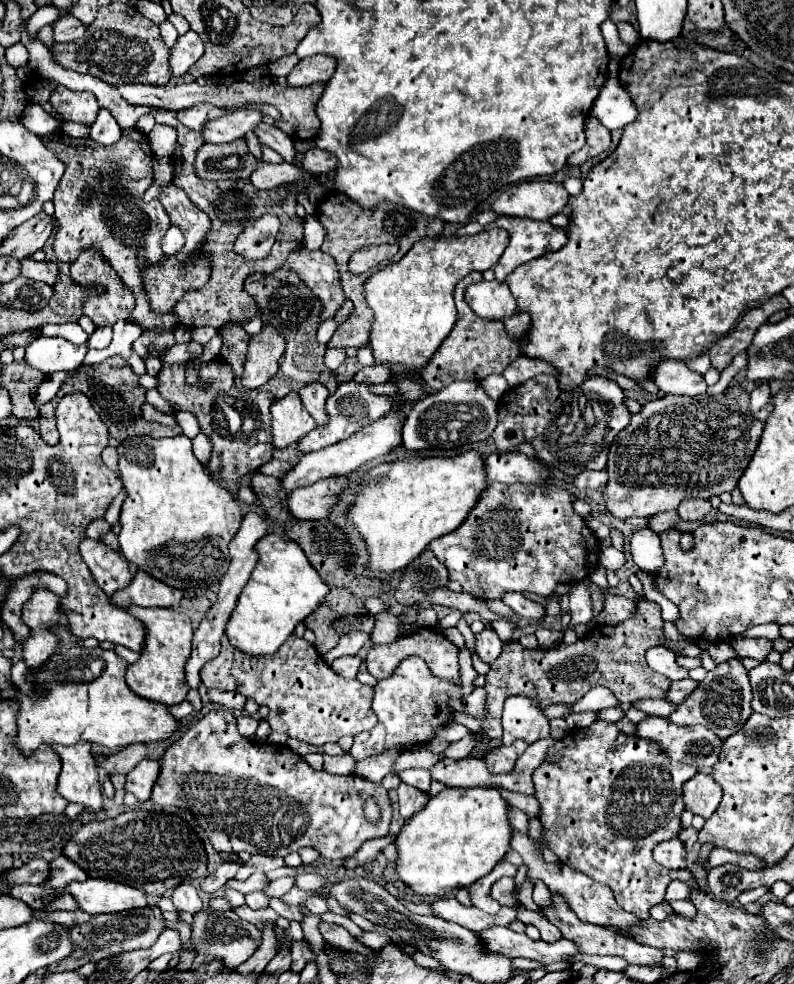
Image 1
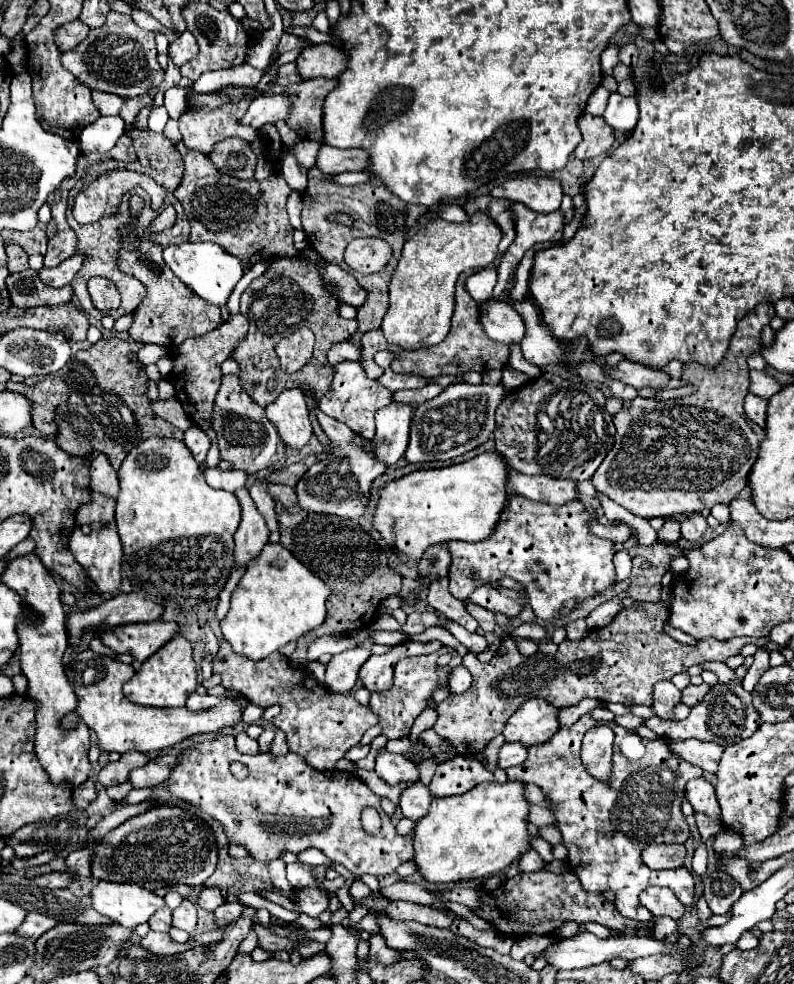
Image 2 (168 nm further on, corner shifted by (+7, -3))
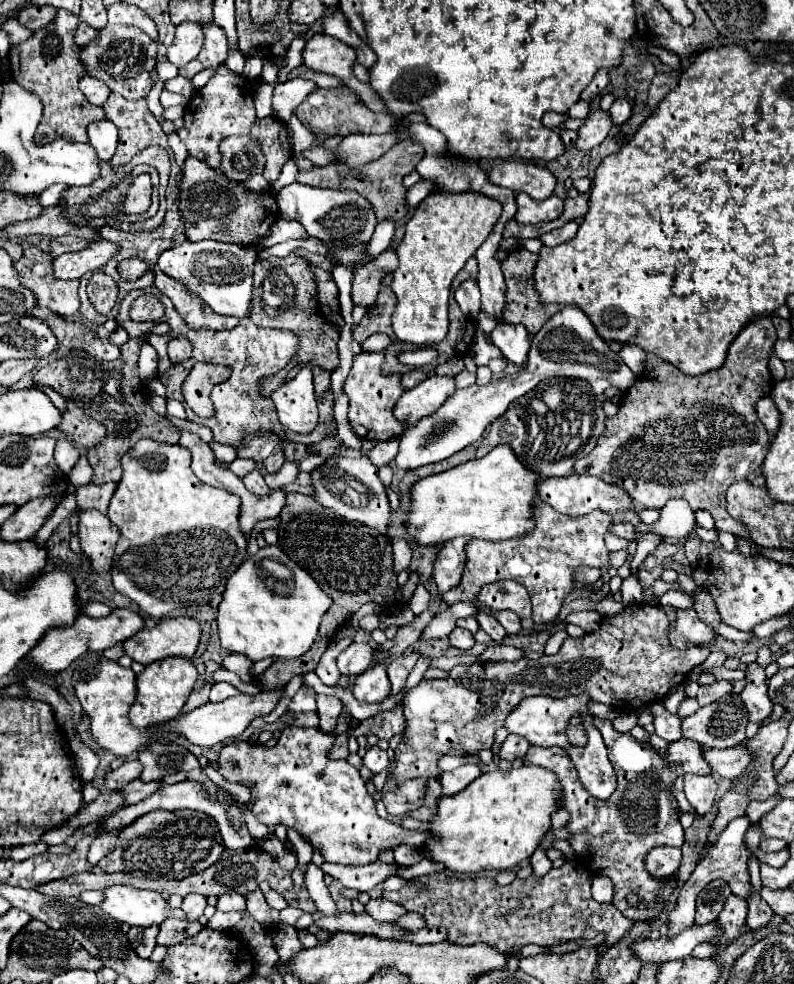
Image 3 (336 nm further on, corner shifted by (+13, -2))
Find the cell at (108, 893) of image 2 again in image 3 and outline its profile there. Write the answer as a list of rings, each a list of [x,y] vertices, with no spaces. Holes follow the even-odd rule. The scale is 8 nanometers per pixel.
[[[111,886],[105,892],[101,908],[119,924],[161,926],[167,918],[186,919],[181,909],[171,909],[159,892],[139,890],[133,886]]]

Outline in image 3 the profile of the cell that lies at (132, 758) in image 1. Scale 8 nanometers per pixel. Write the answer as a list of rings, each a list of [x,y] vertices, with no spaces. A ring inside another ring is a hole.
[[[129,760],[129,762],[123,762],[119,768],[111,770],[107,776],[105,776],[105,786],[109,790],[121,790],[123,786],[127,786],[129,782],[137,780],[139,774],[141,774],[143,766],[139,760]]]

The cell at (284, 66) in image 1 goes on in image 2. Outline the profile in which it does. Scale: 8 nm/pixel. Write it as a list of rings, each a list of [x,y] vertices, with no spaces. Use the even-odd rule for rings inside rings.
[[[285,63],[279,67],[279,71],[277,71],[277,83],[279,85],[291,85],[291,83],[299,83],[299,81],[303,81],[303,79],[297,75],[295,63]]]

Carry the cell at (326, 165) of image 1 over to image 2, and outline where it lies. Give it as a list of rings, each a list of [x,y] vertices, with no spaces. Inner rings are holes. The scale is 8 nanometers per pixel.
[[[323,145],[319,149],[315,165],[327,175],[337,175],[343,171],[363,171],[367,165],[367,155],[363,149],[335,149]]]

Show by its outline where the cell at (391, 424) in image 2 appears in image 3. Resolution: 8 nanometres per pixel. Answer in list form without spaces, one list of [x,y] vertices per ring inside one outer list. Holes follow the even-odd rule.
[[[433,374],[425,382],[417,384],[415,388],[407,390],[397,406],[395,406],[395,418],[407,422],[407,426],[413,426],[419,422],[419,418],[435,412],[451,394],[455,394],[455,376],[439,376]]]

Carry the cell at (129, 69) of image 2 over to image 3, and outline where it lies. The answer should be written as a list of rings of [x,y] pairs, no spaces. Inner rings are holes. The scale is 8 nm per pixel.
[[[107,24],[99,32],[99,38],[93,40],[91,46],[83,48],[81,60],[87,72],[103,80],[109,86],[109,90],[121,92],[121,96],[127,100],[139,100],[139,98],[147,98],[151,90],[151,70],[157,62],[157,42],[139,28]]]

